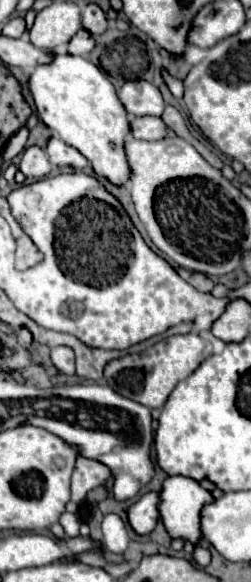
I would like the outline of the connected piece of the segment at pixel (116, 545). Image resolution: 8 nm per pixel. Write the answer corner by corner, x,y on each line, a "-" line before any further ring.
106,514
102,522
102,532
104,532
106,548
114,554
124,554
128,546
128,532
122,518
116,514

